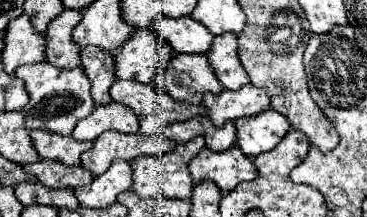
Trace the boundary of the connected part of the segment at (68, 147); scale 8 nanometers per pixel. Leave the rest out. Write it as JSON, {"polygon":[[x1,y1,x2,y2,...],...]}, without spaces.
{"polygon":[[30,131,30,139,40,159,52,159,68,167,80,165,80,155,92,147,92,143,80,143,62,135,48,135,46,131]]}

